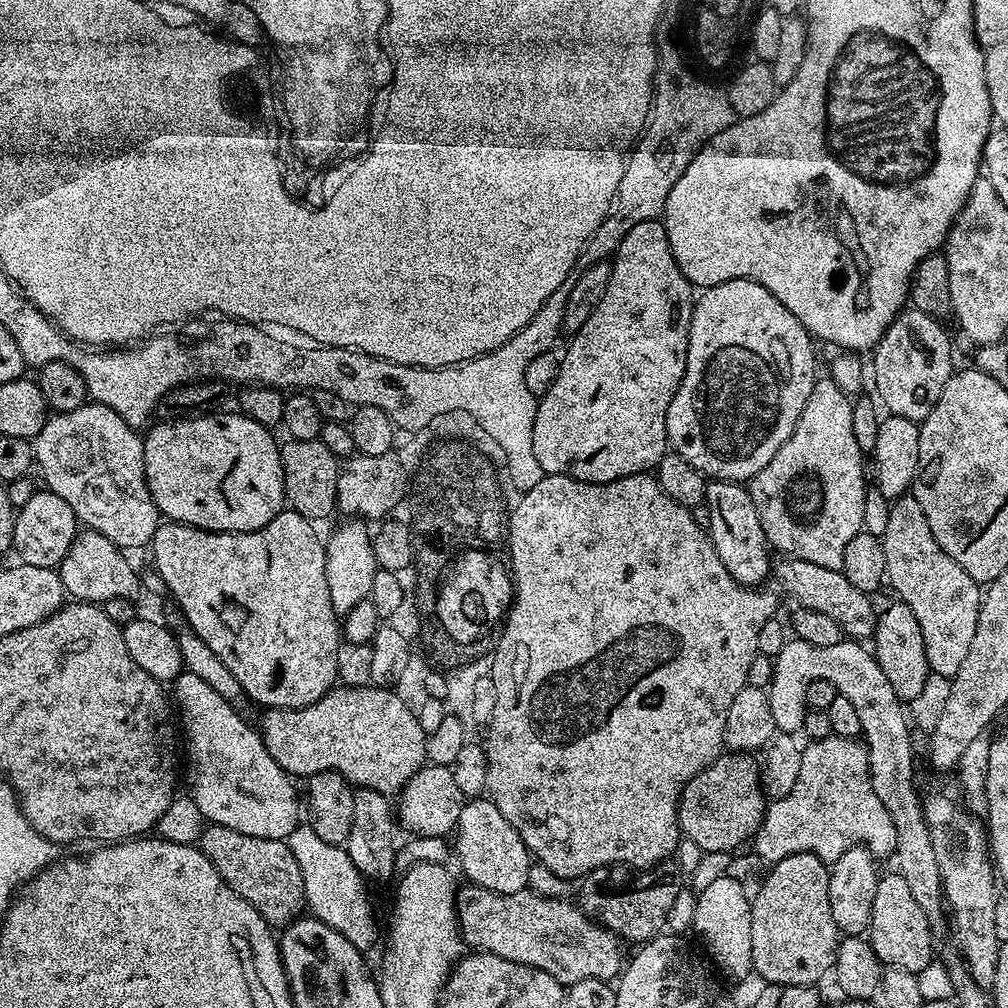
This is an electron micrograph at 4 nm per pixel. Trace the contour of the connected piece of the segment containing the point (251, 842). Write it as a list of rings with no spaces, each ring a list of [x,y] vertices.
[[[208,824],[200,835],[198,847],[210,858],[221,878],[246,898],[268,925],[283,926],[305,911],[302,871],[285,841],[254,838],[250,834],[238,834],[238,830],[230,830],[230,826]]]

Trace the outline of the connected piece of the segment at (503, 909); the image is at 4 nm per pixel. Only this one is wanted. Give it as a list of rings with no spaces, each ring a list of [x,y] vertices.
[[[465,883],[456,894],[456,923],[460,925],[460,939],[469,949],[489,952],[498,958],[534,966],[546,970],[558,983],[565,986],[577,984],[583,980],[615,981],[626,964],[625,945],[615,932],[603,928],[591,920],[579,903],[565,898],[559,900],[550,896],[539,896],[531,890],[518,893],[495,893],[474,883]]]

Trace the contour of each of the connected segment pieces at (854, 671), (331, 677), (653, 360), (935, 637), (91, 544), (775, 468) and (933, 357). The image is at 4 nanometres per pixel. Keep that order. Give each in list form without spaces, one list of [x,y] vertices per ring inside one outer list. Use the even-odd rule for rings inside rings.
[[[841,638],[834,646],[810,646],[805,640],[789,639],[774,658],[772,680],[766,689],[770,714],[774,714],[777,733],[799,733],[804,727],[807,688],[815,680],[825,680],[834,686],[838,696],[854,702],[867,744],[872,789],[886,814],[890,814],[896,831],[894,871],[910,885],[918,907],[926,914],[933,937],[940,938],[947,928],[949,931],[950,920],[946,915],[944,883],[938,874],[938,861],[934,859],[934,846],[924,817],[922,794],[916,790],[916,752],[912,749],[912,732],[904,717],[905,705],[898,694],[894,694],[894,686],[890,686],[890,678],[882,674],[875,655],[864,647],[861,641],[851,638]]]
[[[282,510],[266,526],[253,532],[208,532],[205,528],[191,528],[189,524],[175,522],[161,523],[156,529],[150,545],[152,556],[156,559],[154,571],[162,578],[167,595],[176,599],[175,607],[184,616],[187,627],[192,630],[217,655],[219,663],[240,683],[240,688],[252,700],[257,700],[268,710],[295,710],[305,708],[318,698],[326,696],[337,683],[338,658],[342,655],[342,628],[334,606],[330,602],[330,586],[326,586],[326,547],[316,533],[317,525],[302,514],[291,510]]]
[[[659,219],[638,222],[634,230],[622,238],[611,261],[612,273],[605,293],[595,306],[590,318],[586,319],[582,328],[568,340],[568,353],[559,357],[559,368],[553,384],[539,397],[534,418],[534,454],[538,457],[538,466],[542,466],[545,474],[550,476],[573,476],[576,480],[591,484],[614,482],[618,478],[633,476],[639,472],[655,469],[669,451],[668,431],[666,430],[666,414],[670,410],[670,402],[678,390],[686,370],[686,354],[688,353],[688,335],[694,307],[694,285],[682,274],[674,254],[670,250],[670,238],[666,238],[666,230]]]
[[[905,494],[891,501],[888,510],[886,530],[882,537],[885,550],[885,577],[887,587],[896,591],[895,599],[899,603],[910,606],[914,610],[914,618],[918,618],[918,626],[922,626],[922,638],[926,642],[926,658],[928,670],[933,677],[951,678],[958,674],[966,654],[970,651],[970,642],[974,639],[975,627],[978,626],[979,610],[982,599],[981,585],[977,584],[934,538],[930,530],[930,522],[926,522],[926,514],[922,514],[922,506],[918,506],[915,496]]]
[[[91,530],[77,531],[58,569],[65,593],[80,602],[103,602],[110,598],[135,601],[136,595],[141,595],[142,580],[124,556],[127,555],[110,538]]]
[[[818,378],[814,382],[814,386],[810,390],[810,398],[806,398],[806,406],[802,410],[802,414],[798,418],[798,422],[794,426],[794,430],[790,434],[790,438],[786,438],[784,445],[778,450],[778,454],[774,454],[774,458],[770,458],[770,462],[758,473],[753,476],[750,481],[750,491],[752,501],[758,510],[758,518],[762,522],[762,530],[764,537],[768,539],[769,545],[773,549],[777,548],[777,553],[793,556],[799,560],[806,562],[814,562],[814,566],[826,566],[830,570],[841,570],[843,566],[843,555],[846,546],[849,545],[850,538],[854,538],[856,534],[862,531],[864,519],[862,518],[862,510],[864,509],[864,494],[866,491],[866,483],[864,484],[864,460],[866,464],[866,456],[862,453],[862,445],[858,442],[858,438],[854,438],[854,422],[852,421],[852,405],[849,393],[843,392],[839,386],[830,378]]]
[[[909,307],[897,316],[896,321],[882,334],[877,342],[870,364],[870,376],[876,379],[879,403],[888,407],[893,416],[922,422],[934,410],[942,390],[952,377],[952,340],[941,321],[928,312]]]

